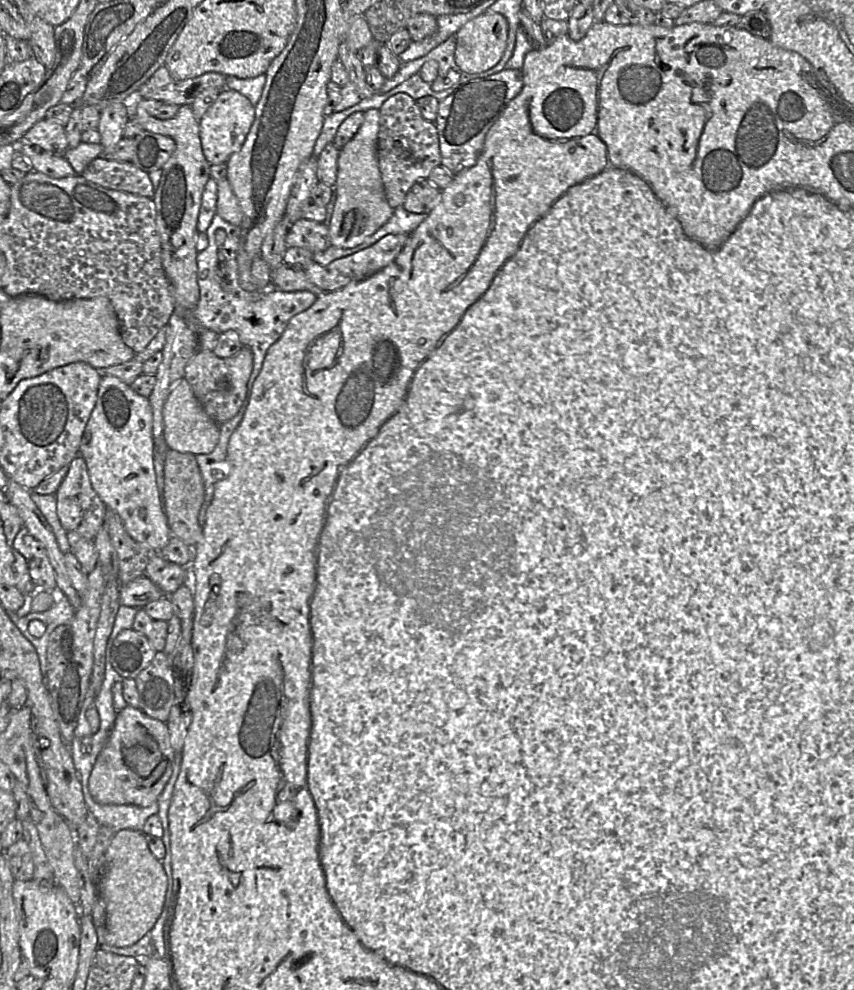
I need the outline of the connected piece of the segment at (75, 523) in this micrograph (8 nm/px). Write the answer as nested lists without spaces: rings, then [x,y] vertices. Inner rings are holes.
[[[76,456],[69,464],[68,471],[56,493],[57,515],[67,531],[75,531],[81,536],[93,540],[104,527],[107,507],[91,485],[87,465],[83,457]]]

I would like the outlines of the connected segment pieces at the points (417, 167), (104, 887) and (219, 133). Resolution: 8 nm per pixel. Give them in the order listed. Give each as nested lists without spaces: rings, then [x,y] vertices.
[[[408,94],[393,95],[379,111],[377,157],[387,201],[395,209],[403,205],[415,183],[427,180],[431,171],[441,166],[439,136],[435,124],[423,118],[416,101]]]
[[[138,830],[118,831],[106,850],[103,876],[97,891],[97,896],[102,898],[106,909],[104,943],[110,946],[128,947],[149,933],[162,914],[164,907],[165,910],[167,909],[167,886],[167,876],[163,864],[151,853],[146,835]]]
[[[222,89],[215,102],[199,120],[202,150],[206,160],[210,165],[227,163],[230,156],[241,149],[254,119],[255,105],[253,105],[247,97],[232,89]]]

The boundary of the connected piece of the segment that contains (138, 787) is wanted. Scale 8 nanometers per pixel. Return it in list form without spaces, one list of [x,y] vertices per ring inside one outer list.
[[[127,705],[118,712],[109,738],[97,757],[88,780],[88,789],[99,804],[148,807],[156,802],[172,772],[174,749],[166,722],[145,715]]]

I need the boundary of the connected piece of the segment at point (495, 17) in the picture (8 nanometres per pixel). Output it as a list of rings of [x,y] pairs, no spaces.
[[[483,13],[465,23],[455,37],[454,59],[459,69],[469,74],[483,72],[500,61],[507,45],[508,22],[499,13]]]

